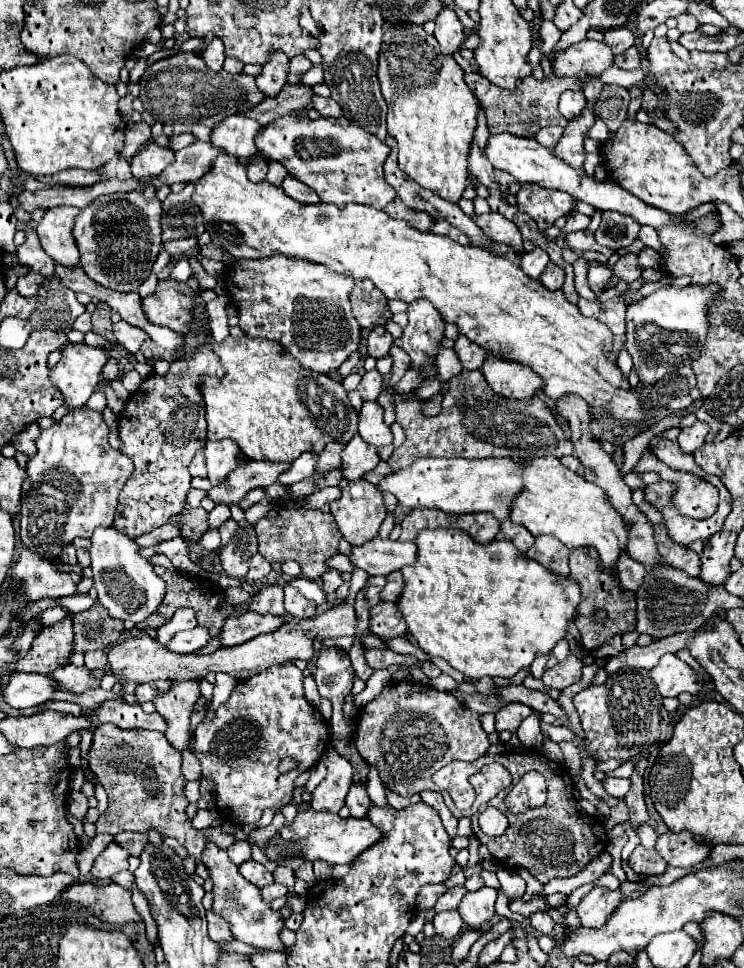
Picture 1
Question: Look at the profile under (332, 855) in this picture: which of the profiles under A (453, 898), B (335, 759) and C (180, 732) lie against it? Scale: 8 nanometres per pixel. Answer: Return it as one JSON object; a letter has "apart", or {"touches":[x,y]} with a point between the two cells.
{"A":"apart","B":{"touches":[324,811]},"C":"apart"}

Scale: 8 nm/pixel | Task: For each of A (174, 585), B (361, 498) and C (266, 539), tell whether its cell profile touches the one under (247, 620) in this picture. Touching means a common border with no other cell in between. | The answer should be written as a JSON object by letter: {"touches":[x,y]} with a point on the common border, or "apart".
{"A":{"touches":[223,625]},"B":"apart","C":"apart"}

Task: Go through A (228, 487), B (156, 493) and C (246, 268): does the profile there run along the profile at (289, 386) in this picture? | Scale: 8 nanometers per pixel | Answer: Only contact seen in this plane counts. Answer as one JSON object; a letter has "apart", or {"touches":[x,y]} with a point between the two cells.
{"A":{"touches":[268,460]},"B":{"touches":[201,386]},"C":{"touches":[288,352]}}

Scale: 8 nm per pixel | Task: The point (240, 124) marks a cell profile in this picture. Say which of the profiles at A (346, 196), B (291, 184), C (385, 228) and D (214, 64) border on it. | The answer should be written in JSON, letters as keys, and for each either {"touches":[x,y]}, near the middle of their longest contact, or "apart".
{"A":{"touches":[255,142]},"B":"apart","C":{"touches":[233,156]},"D":"apart"}

